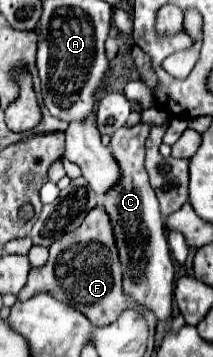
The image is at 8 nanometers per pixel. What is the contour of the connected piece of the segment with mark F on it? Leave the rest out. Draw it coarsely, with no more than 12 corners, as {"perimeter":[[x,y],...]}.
{"perimeter":[[104,209],[50,245],[18,293],[46,291],[104,327],[136,307]]}

